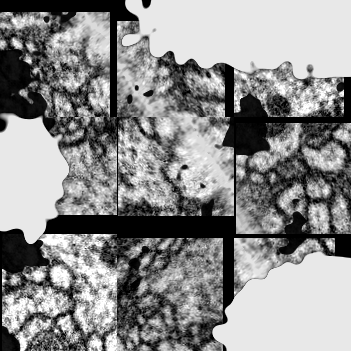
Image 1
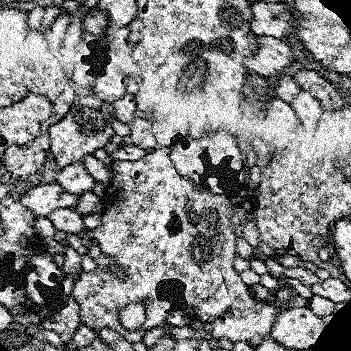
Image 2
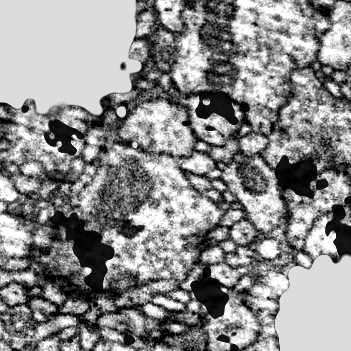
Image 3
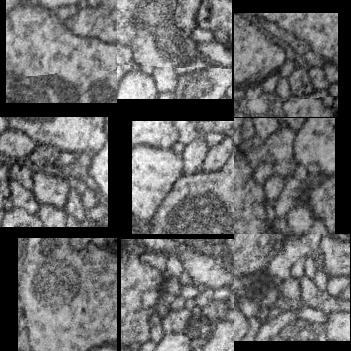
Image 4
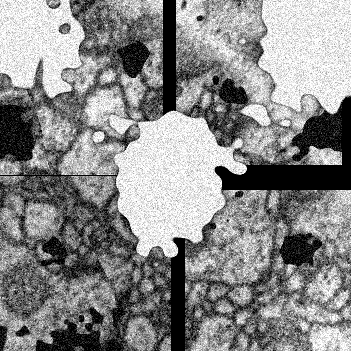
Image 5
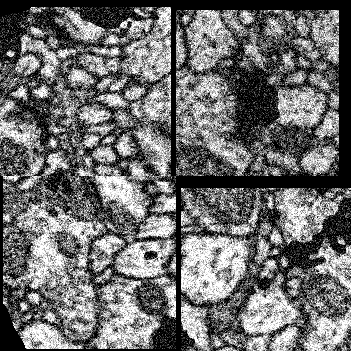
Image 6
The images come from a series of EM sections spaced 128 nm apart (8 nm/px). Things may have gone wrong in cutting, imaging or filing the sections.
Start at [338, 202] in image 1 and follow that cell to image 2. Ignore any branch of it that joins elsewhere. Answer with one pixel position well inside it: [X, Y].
[314, 81]

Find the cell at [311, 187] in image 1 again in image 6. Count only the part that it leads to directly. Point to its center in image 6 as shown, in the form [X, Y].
[256, 347]

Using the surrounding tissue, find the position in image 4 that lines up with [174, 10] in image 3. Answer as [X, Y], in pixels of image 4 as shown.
[19, 140]

